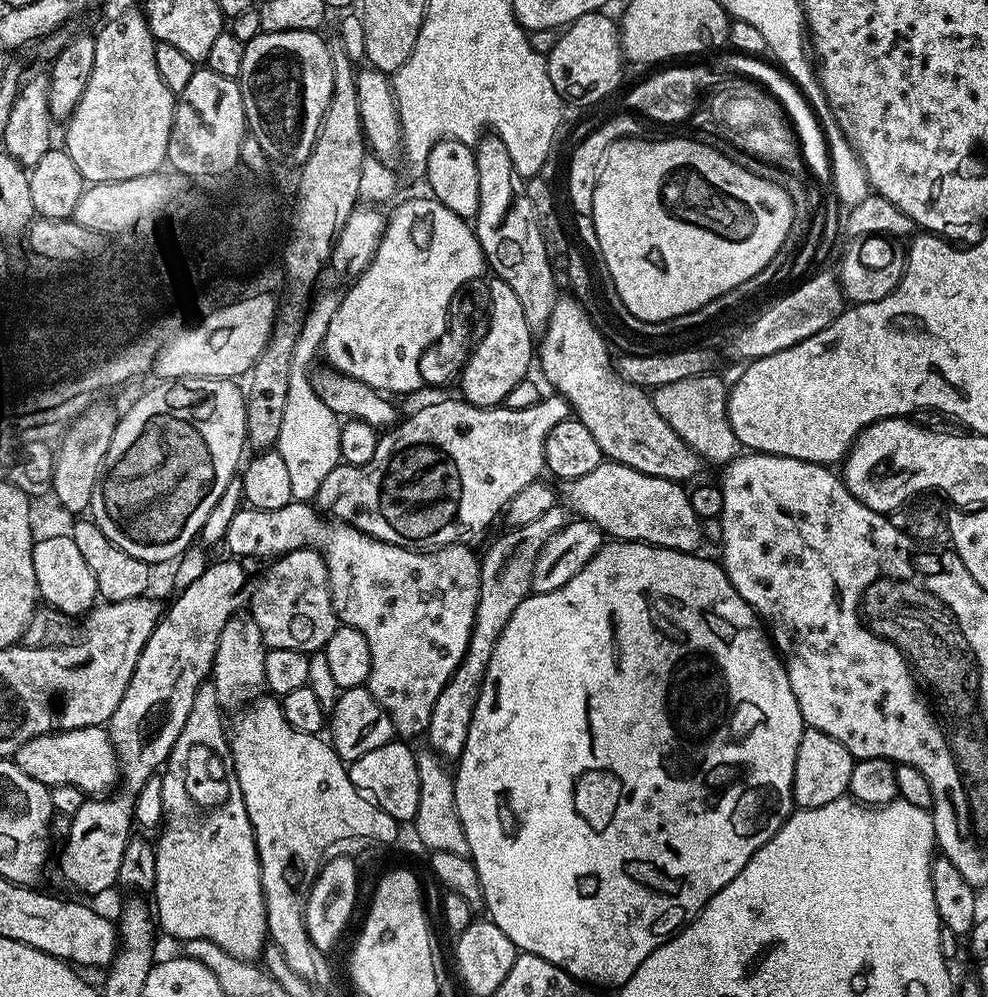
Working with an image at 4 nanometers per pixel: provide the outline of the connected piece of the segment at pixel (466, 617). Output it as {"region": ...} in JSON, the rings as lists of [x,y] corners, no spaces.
{"region":[[[293,502],[278,510],[241,507],[231,519],[223,543],[228,544],[232,551],[229,553],[236,558],[279,558],[285,552],[299,548],[313,548],[319,552],[328,564],[332,605],[337,621],[362,630],[362,634],[366,634],[366,642],[370,642],[370,674],[366,685],[370,694],[374,694],[376,701],[390,714],[392,724],[401,737],[423,737],[427,733],[434,704],[438,702],[446,682],[450,682],[454,670],[458,670],[474,630],[480,598],[481,557],[475,556],[467,543],[448,544],[431,552],[417,552],[415,548],[403,548],[376,540],[349,524],[333,522],[308,502]]]}

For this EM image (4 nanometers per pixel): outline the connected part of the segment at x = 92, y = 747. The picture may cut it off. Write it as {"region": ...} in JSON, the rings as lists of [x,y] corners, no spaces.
{"region":[[[104,726],[47,732],[38,738],[30,738],[26,746],[16,751],[14,759],[23,772],[30,774],[30,778],[38,778],[38,782],[49,786],[78,786],[78,790],[92,798],[100,798],[111,793],[121,779],[120,757],[117,756],[116,747],[112,744],[109,729]]]}

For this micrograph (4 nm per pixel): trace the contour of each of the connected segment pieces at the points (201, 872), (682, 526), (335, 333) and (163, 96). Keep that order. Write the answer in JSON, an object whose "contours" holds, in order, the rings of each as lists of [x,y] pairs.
{"contours":[[[[205,682],[204,685],[198,690],[198,694],[194,694],[194,706],[190,706],[190,715],[186,717],[186,726],[182,726],[182,734],[178,734],[178,742],[174,742],[172,752],[168,756],[168,763],[164,765],[162,769],[162,810],[164,811],[164,819],[158,829],[158,835],[155,837],[154,847],[156,850],[156,881],[152,887],[154,897],[156,896],[156,904],[154,900],[154,916],[158,921],[158,928],[161,933],[164,932],[168,936],[173,936],[174,939],[180,940],[179,942],[187,942],[190,940],[197,940],[198,938],[206,938],[210,942],[214,942],[218,946],[222,946],[222,950],[226,950],[226,954],[234,954],[234,958],[239,960],[255,961],[257,957],[261,955],[264,949],[266,941],[269,939],[268,923],[266,922],[266,910],[264,909],[264,895],[262,894],[262,882],[260,881],[260,863],[258,862],[258,854],[256,853],[256,839],[254,838],[254,830],[252,829],[252,823],[250,818],[246,814],[246,802],[242,798],[242,790],[238,786],[238,778],[236,777],[236,771],[232,765],[232,750],[230,747],[230,736],[226,731],[226,724],[224,728],[224,716],[220,703],[218,702],[218,690],[214,690],[214,686],[210,682]]],[[[602,462],[590,474],[582,474],[582,478],[567,481],[563,488],[563,503],[577,517],[594,521],[609,537],[635,540],[637,544],[655,544],[657,548],[669,548],[679,552],[696,552],[699,544],[706,540],[706,528],[700,516],[694,514],[689,489],[675,480],[642,474],[625,464]]],[[[431,195],[416,196],[413,200],[404,200],[396,209],[393,210],[392,216],[387,217],[384,226],[384,236],[380,240],[378,250],[374,254],[374,258],[370,262],[370,266],[361,276],[355,277],[352,289],[341,295],[340,305],[338,306],[338,314],[334,314],[333,320],[330,322],[330,330],[326,330],[326,338],[322,345],[322,356],[325,356],[327,363],[331,367],[337,368],[342,374],[346,374],[350,378],[356,378],[358,382],[366,382],[366,386],[376,389],[377,392],[385,394],[393,394],[392,392],[409,392],[416,394],[421,389],[416,385],[416,356],[420,356],[420,348],[424,348],[424,344],[428,344],[428,340],[432,340],[432,336],[436,336],[436,332],[440,332],[440,328],[444,328],[444,304],[448,304],[448,300],[452,298],[452,292],[459,288],[468,286],[475,276],[480,276],[486,272],[486,261],[484,252],[480,249],[480,243],[476,237],[473,225],[469,221],[463,220],[458,214],[454,214],[454,210],[450,210],[446,206],[442,206],[442,202],[438,202]]],[[[139,7],[128,8],[118,13],[101,32],[97,31],[95,38],[94,70],[90,70],[90,82],[86,82],[86,90],[78,106],[66,121],[68,129],[64,132],[62,147],[70,154],[70,158],[74,158],[74,166],[78,166],[88,184],[160,172],[168,159],[168,139],[176,109],[176,96],[166,82],[162,82],[162,74],[158,74],[158,62],[154,62],[154,50],[158,42],[152,36],[148,19]]]]}

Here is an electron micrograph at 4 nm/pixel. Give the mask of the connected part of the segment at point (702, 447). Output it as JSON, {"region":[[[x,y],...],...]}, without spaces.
{"region":[[[705,374],[682,378],[682,382],[670,382],[670,386],[655,389],[652,401],[658,414],[670,422],[674,431],[698,453],[701,461],[710,460],[717,466],[723,466],[742,452],[728,417],[729,391],[729,385],[724,385],[716,374]]]}

